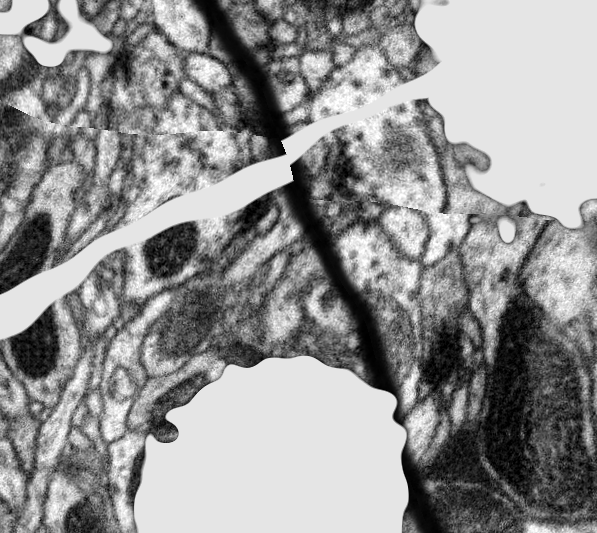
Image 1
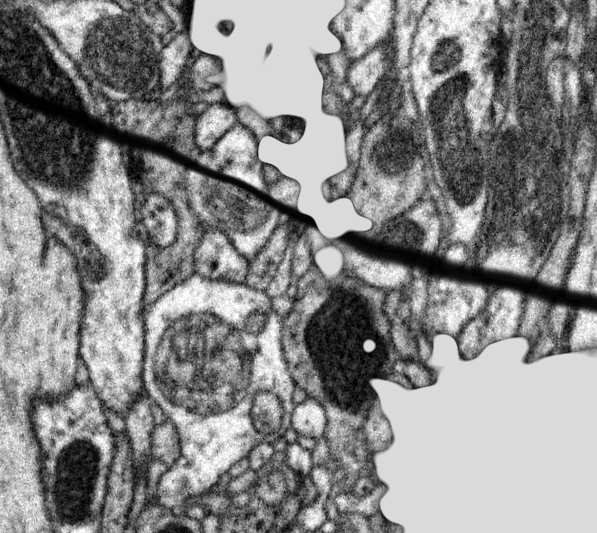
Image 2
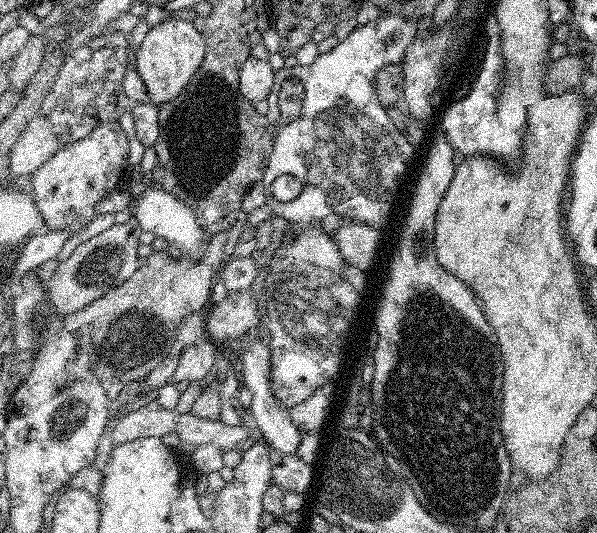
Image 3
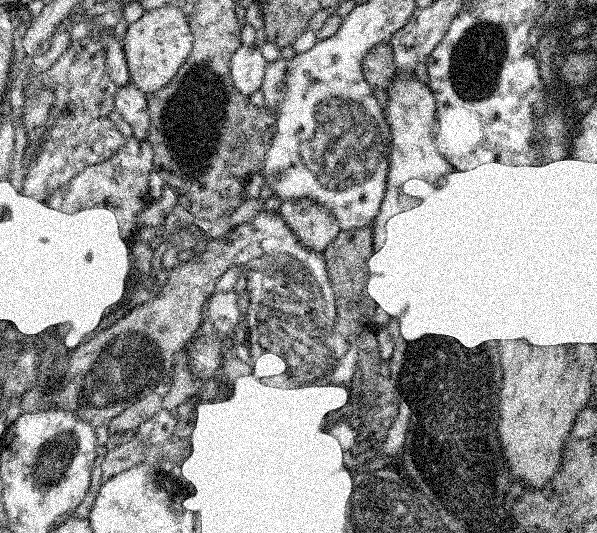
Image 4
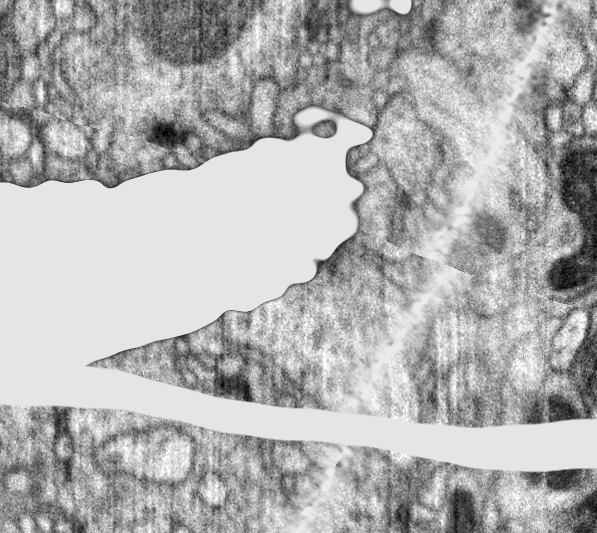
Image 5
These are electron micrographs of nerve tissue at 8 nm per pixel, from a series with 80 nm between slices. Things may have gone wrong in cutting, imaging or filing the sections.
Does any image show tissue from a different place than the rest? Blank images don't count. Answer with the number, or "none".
5

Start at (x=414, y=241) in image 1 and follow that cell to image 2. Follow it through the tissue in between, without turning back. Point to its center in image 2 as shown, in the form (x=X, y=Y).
(x=214, y=257)

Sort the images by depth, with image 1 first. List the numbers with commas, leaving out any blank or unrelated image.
1, 4, 3, 2

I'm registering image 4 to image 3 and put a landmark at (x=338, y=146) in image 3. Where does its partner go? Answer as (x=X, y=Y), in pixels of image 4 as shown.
(x=330, y=131)

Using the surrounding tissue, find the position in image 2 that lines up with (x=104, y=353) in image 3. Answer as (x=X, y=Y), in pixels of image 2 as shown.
(x=424, y=129)

